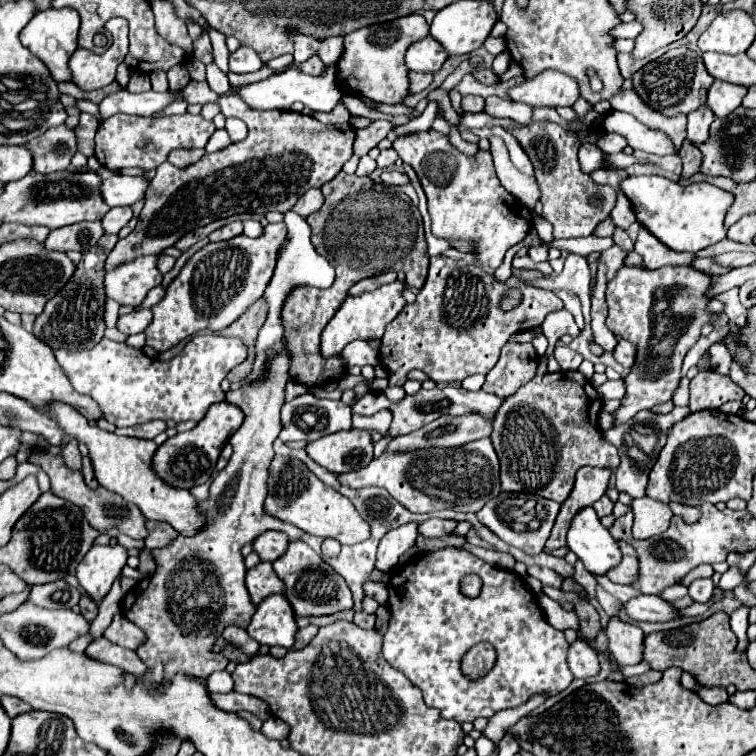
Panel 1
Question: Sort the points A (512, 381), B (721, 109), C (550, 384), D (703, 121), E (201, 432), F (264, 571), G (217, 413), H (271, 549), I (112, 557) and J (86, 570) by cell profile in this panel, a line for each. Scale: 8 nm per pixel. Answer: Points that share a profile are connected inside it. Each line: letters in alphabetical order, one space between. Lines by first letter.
A
B
C
D
E G
F
H
I J

